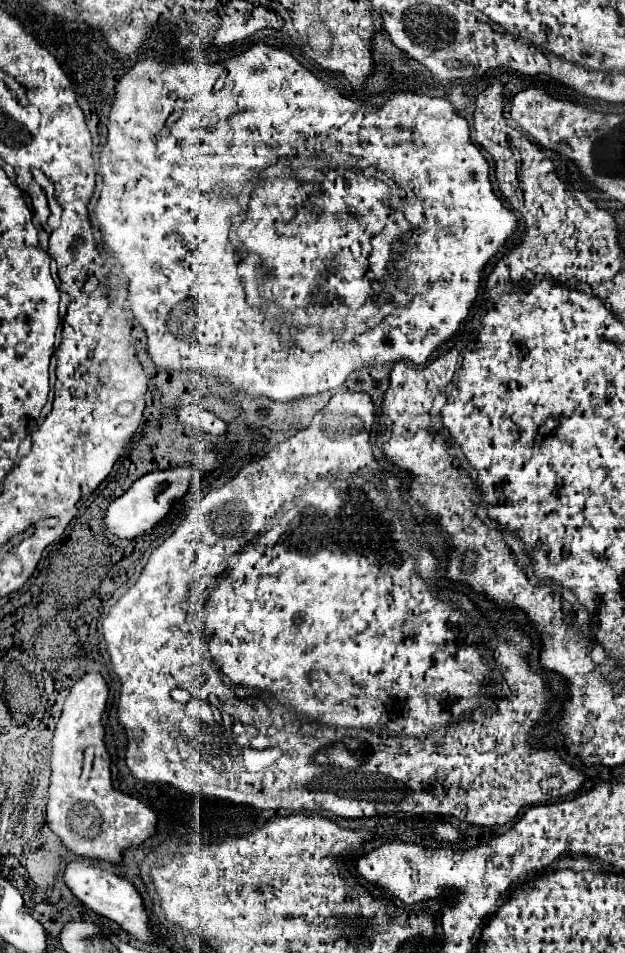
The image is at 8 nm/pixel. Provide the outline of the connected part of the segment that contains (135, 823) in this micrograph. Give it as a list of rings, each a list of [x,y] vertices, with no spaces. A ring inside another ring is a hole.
[[[98,672],[84,674],[84,678],[72,686],[52,740],[52,778],[46,814],[50,830],[70,852],[90,860],[120,864],[128,848],[140,846],[158,832],[158,816],[138,798],[122,794],[112,786],[110,754],[102,726],[106,700],[108,686]],[[87,748],[94,750],[94,760],[89,764],[84,763]]]

